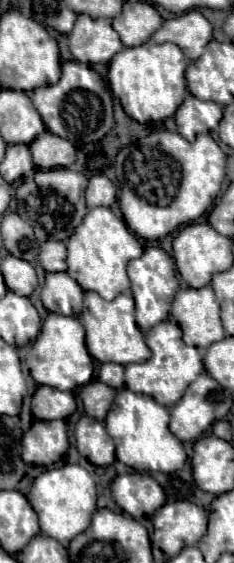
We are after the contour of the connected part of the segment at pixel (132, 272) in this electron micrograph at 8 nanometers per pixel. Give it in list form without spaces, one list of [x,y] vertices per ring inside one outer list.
[[[147,247],[139,259],[127,265],[127,275],[131,279],[131,291],[135,297],[135,321],[141,331],[147,331],[159,325],[169,315],[173,297],[179,287],[177,273],[175,273],[175,261],[167,251],[159,247]]]

